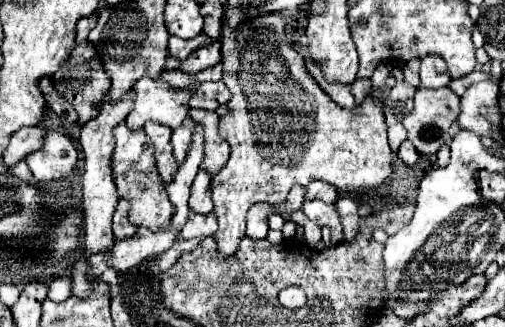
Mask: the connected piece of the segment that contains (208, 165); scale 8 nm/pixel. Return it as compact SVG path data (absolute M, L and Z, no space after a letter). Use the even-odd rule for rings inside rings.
M189 109L188 114L196 123L204 126L204 139L206 139L206 142L204 161L202 161L200 167L206 169L208 173L216 175L218 169L222 169L230 157L230 145L219 134L219 117L215 111L202 109Z

